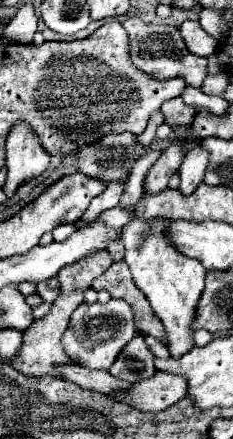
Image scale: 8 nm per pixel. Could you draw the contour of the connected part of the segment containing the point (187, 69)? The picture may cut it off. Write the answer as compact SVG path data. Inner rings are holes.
M126 19L126 21L122 21L122 25L128 31L130 55L132 55L132 61L138 69L152 75L154 79L182 77L186 81L186 85L192 85L192 87L202 85L202 81L206 77L206 57L198 57L188 51L178 27L144 23L140 19Z

